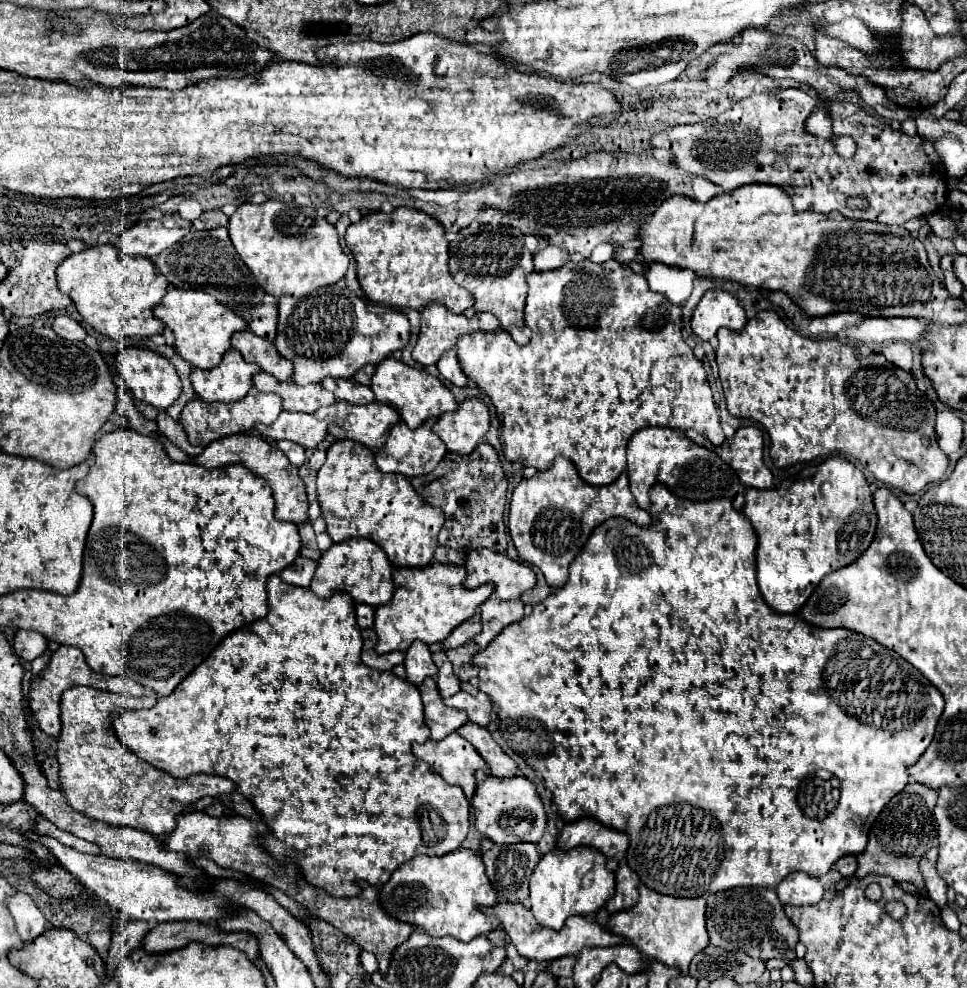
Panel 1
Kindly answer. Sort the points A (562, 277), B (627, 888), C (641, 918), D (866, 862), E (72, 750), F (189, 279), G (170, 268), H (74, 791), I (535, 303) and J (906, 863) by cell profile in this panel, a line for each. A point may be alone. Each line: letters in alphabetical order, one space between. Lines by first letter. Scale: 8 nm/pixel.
A I
B
C
D J
E H
F G

